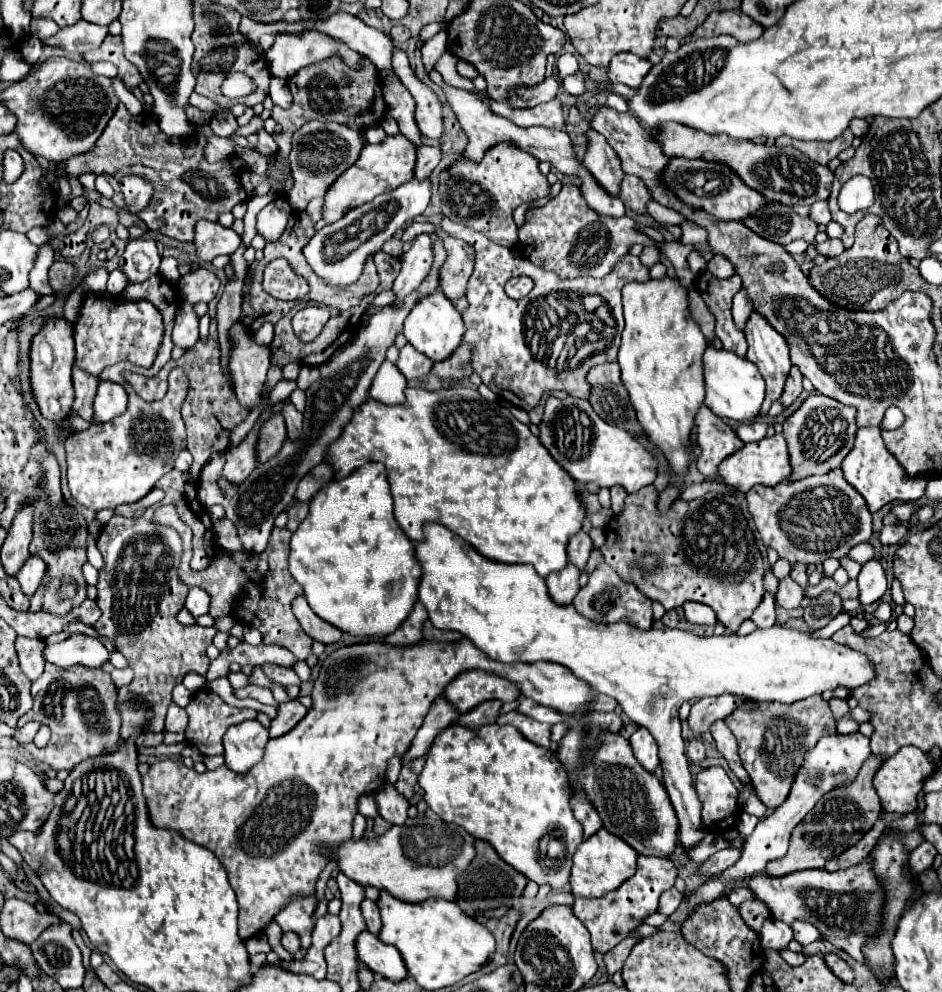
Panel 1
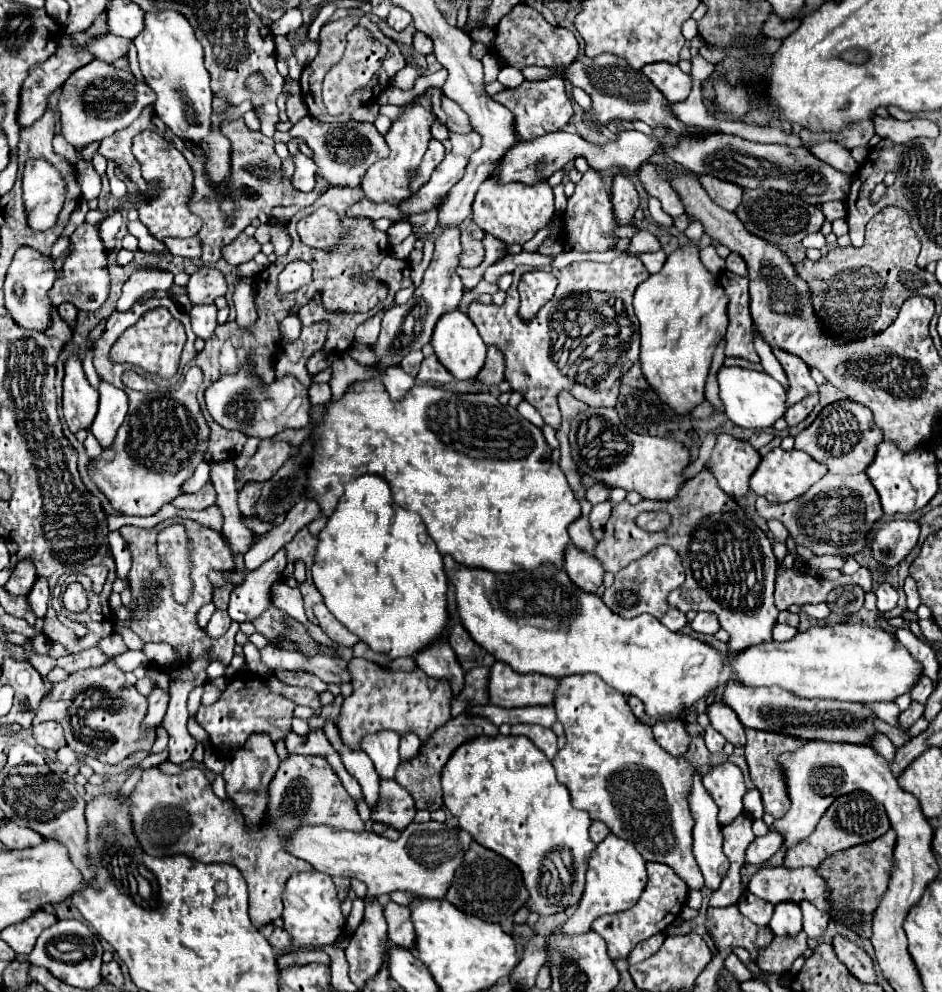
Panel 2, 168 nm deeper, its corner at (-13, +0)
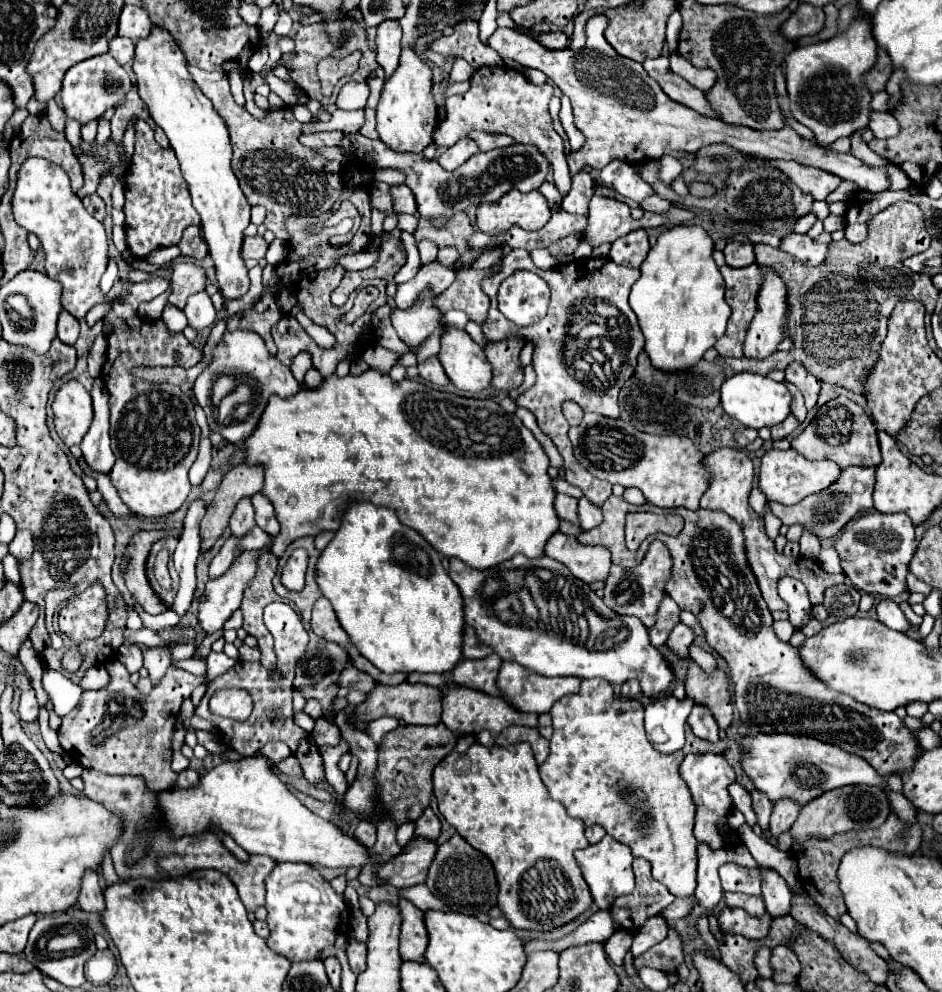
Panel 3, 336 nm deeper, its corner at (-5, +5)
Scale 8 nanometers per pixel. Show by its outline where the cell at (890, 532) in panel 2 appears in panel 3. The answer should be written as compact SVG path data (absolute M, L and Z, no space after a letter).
M865 513L849 521L835 541L835 549L841 557L845 575L851 579L855 589L867 593L879 593L885 599L899 595L905 585L905 575L909 571L909 561L915 553L915 529L905 513Z

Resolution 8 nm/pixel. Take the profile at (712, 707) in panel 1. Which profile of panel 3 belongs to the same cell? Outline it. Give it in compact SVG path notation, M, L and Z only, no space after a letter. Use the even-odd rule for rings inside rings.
M611 495L603 503L603 523L577 537L577 541L583 545L607 547L611 551L611 561L621 567L635 567L637 561L643 559L653 539L661 539L673 557L673 573L665 585L665 593L673 597L681 609L691 611L699 619L699 625L707 633L707 643L725 659L733 685L733 705L749 733L791 733L819 737L819 741L837 745L867 759L883 777L899 771L899 767L909 769L913 765L913 759L919 753L917 743L895 713L881 713L879 709L861 705L853 697L827 689L803 667L801 659L797 657L797 649L777 639L771 629L771 611L761 597L753 571L749 569L741 525L737 525L737 521L733 521L727 513L717 513L711 509L691 511L685 507L661 509L651 503L633 507L625 503L623 497ZM625 511L681 515L685 519L685 527L675 537L663 533L647 537L633 553L627 549L623 535Z

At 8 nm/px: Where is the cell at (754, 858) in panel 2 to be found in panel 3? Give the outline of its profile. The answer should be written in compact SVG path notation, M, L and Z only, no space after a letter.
M779 801L777 805L775 805L775 809L773 809L773 813L771 813L771 821L769 821L769 835L761 835L763 839L769 839L769 837L779 837L781 833L785 833L785 831L789 831L789 827L793 825L793 821L797 819L797 815L799 815L799 811L801 811L801 807L797 805L797 803L793 803L793 801Z

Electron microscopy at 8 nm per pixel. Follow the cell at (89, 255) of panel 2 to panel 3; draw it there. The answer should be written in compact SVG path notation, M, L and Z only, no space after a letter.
M39 157L25 159L17 175L13 215L23 229L33 231L39 237L47 255L47 275L61 285L61 303L73 317L81 319L93 305L107 301L107 295L99 289L101 275L107 267L105 229L103 223L87 213L81 199L71 191L63 167Z

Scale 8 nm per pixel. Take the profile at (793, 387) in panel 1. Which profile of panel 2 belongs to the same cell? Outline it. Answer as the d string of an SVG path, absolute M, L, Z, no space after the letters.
M813 394L813 398L805 398L805 400L789 406L789 410L783 416L787 420L787 426L797 426L799 422L803 422L811 414L811 410L817 406L817 402L819 402L819 396Z

